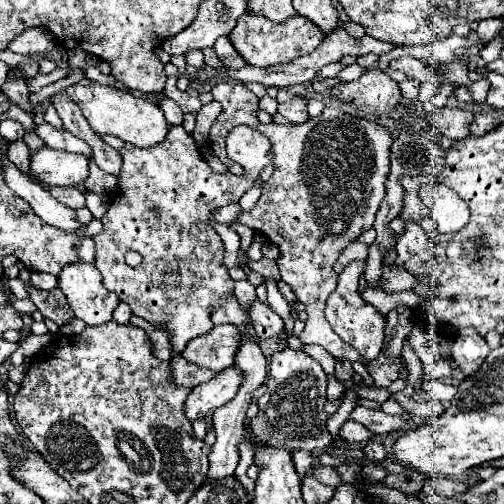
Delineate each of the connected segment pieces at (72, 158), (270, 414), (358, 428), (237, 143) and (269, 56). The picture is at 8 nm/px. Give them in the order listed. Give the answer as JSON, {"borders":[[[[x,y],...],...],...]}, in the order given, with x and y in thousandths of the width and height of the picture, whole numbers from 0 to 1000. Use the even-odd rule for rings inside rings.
{"borders":[[[[95,290],[60,310],[60,337],[99,369],[151,369],[175,357],[175,313],[167,306],[139,306],[103,298]]],[[[563,690],[536,706],[532,726],[532,778],[512,794],[512,825],[492,837],[504,877],[567,893],[611,893],[619,901],[647,893],[659,881],[659,865],[647,853],[643,817],[647,802],[647,742],[639,726],[607,698]]],[[[687,833],[675,849],[675,865],[690,877],[730,877],[738,869],[738,857],[702,833]]],[[[337,250],[329,278],[298,294],[274,294],[250,286],[242,306],[242,341],[234,349],[238,393],[222,397],[210,429],[202,433],[206,456],[187,468],[190,476],[190,532],[206,552],[206,567],[234,583],[242,599],[262,611],[262,623],[294,635],[298,643],[325,651],[337,663],[341,706],[357,706],[369,683],[421,655],[417,623],[433,603],[433,591],[448,587],[464,571],[464,556],[452,548],[452,532],[440,524],[444,484],[413,440],[421,417],[433,417],[456,401],[472,401],[476,389],[516,351],[520,333],[540,325],[536,282],[496,250],[468,250],[448,274],[452,310],[484,333],[484,345],[429,345],[413,321],[389,302],[389,282],[361,250]],[[270,496],[282,504],[282,524],[258,532],[246,520],[246,504]]],[[[488,24],[472,36],[464,60],[452,67],[456,83],[464,87],[468,103],[500,131],[532,135],[540,127],[563,127],[591,111],[607,111],[631,95],[631,87],[643,79],[639,63],[631,63],[627,48],[615,48],[603,32],[575,32],[567,48],[536,48],[528,32],[504,32],[500,24]]]]}

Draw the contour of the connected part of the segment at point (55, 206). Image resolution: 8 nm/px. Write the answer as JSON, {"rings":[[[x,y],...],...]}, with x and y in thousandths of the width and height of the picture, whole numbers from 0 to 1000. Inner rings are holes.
{"rings":[[[8,313],[8,345],[12,345],[12,365],[36,389],[44,389],[63,409],[63,417],[75,429],[83,429],[83,437],[91,444],[111,448],[127,460],[155,460],[167,452],[167,444],[159,444],[155,433],[147,429],[147,417],[111,401],[99,381],[91,381],[75,365],[60,361],[16,313]]]}

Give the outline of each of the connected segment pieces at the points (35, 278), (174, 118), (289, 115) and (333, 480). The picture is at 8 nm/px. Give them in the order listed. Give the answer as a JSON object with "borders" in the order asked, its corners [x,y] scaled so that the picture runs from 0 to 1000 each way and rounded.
{"borders":[[[[63,540],[60,556],[63,556],[63,563],[67,563],[71,571],[79,571],[79,575],[103,575],[103,571],[111,571],[111,563],[115,563],[115,556],[111,556],[107,544],[87,544],[87,540]]],[[[321,198],[321,202],[313,202],[313,210],[325,218],[325,230],[329,230],[329,238],[333,238],[333,246],[361,246],[361,218],[357,218],[357,210],[345,202],[345,198]]],[[[583,194],[571,202],[552,206],[552,222],[575,242],[575,246],[599,246],[611,238],[611,214],[603,194]]],[[[623,925],[619,937],[615,937],[623,948],[631,948],[631,956],[647,960],[647,964],[659,964],[659,968],[671,968],[679,960],[679,948],[671,940],[671,933],[663,925]]]]}

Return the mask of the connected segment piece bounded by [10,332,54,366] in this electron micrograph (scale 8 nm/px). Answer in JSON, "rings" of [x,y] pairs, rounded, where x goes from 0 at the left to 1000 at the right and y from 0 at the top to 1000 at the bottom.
{"rings":[[[91,659],[91,663],[60,663],[60,667],[52,671],[52,679],[40,683],[36,694],[28,698],[28,706],[20,710],[20,722],[40,726],[40,722],[48,718],[48,706],[67,706],[95,675],[103,675],[103,667],[107,667],[107,663],[99,663],[99,659]]]}

